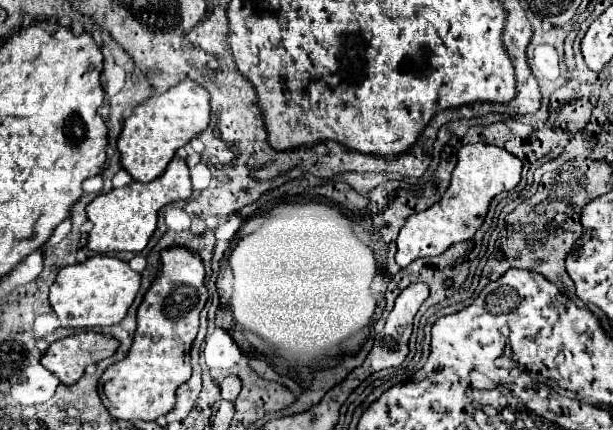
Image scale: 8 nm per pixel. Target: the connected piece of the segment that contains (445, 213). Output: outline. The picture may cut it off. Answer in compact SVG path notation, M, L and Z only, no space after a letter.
M471 143L471 145L463 145L457 153L457 167L451 175L451 185L445 191L445 195L441 197L439 203L435 203L431 209L427 209L425 213L417 213L413 217L409 217L409 221L401 227L399 237L397 237L397 265L399 267L407 267L411 261L419 259L419 257L433 257L433 255L441 255L447 247L461 243L461 241L469 241L477 229L483 225L485 215L489 211L489 203L493 201L493 197L497 197L503 191L511 191L519 185L521 181L521 169L523 163L521 159L517 159L515 155L511 155L505 149L499 149L495 145L487 145L487 143Z

